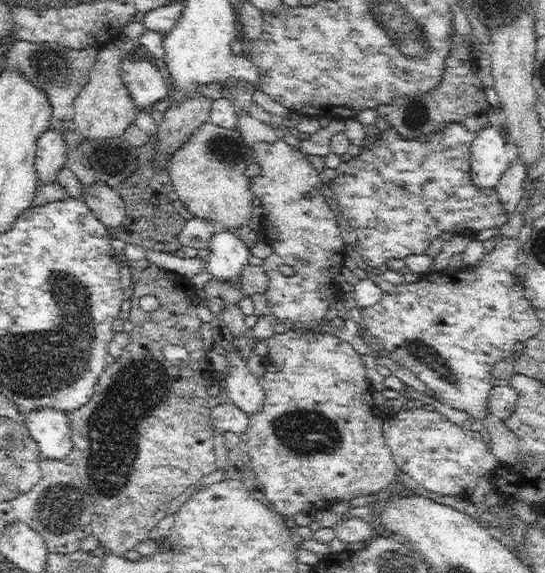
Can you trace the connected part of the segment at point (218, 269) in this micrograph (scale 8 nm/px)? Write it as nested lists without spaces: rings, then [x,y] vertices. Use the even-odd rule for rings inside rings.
[[[219,229],[213,234],[207,248],[209,255],[206,271],[219,281],[231,280],[233,284],[238,284],[238,277],[243,266],[248,264],[247,258],[250,256],[249,248],[247,248],[239,235],[231,230]]]

